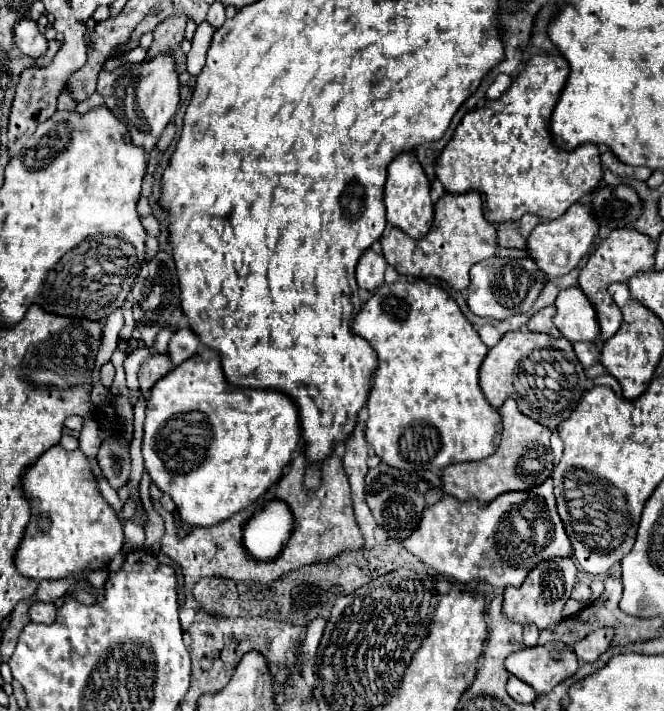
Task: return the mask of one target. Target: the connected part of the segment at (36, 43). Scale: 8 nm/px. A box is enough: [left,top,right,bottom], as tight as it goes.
[15,17,47,59]

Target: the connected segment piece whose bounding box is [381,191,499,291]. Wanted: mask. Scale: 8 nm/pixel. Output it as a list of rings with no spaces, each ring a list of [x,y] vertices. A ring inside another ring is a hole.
[[[475,191],[463,195],[443,195],[435,203],[435,219],[433,227],[423,239],[411,239],[399,229],[391,229],[381,237],[381,249],[387,263],[399,275],[413,277],[437,277],[447,281],[453,289],[465,291],[469,285],[469,269],[471,265],[493,259],[499,253],[497,233],[491,223],[485,221],[481,213],[481,197]]]

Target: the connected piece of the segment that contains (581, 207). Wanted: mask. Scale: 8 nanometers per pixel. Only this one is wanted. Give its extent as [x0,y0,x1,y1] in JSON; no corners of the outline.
[527,203,599,279]

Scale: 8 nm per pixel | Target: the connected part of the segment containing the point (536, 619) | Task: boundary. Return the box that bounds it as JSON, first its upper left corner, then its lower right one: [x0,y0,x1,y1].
[503,559,577,629]

